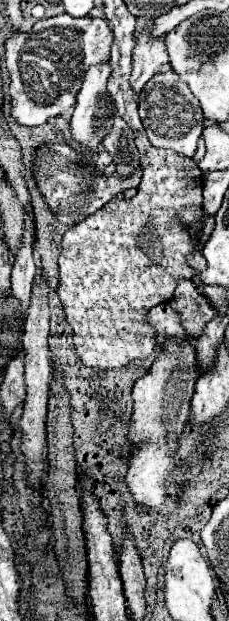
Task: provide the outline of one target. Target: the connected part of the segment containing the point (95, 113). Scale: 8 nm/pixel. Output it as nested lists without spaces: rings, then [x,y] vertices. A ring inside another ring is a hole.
[[[100,64],[96,68],[88,68],[86,72],[86,78],[82,82],[82,88],[76,96],[76,108],[74,108],[74,114],[70,118],[70,134],[72,134],[72,140],[78,142],[80,146],[88,148],[88,152],[92,156],[98,154],[98,146],[102,144],[104,136],[112,130],[112,124],[114,124],[114,116],[116,114],[116,108],[112,104],[112,98],[106,90],[106,82],[108,82],[108,64]]]

